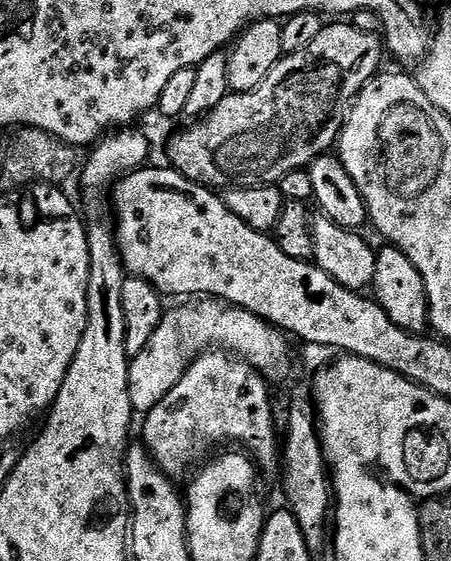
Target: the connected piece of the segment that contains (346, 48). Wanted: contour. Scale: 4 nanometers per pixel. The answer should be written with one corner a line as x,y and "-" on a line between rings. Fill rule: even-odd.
351,23
326,24
319,36
308,47
303,47
303,51
282,56
271,75
267,75
255,91
230,92
219,107
194,120
190,129
175,134
169,141
168,164
187,179
214,191
277,185
291,175
291,171
308,169
316,157
326,156
336,146
347,116
347,106
382,68
381,49
383,53
382,38
376,33
359,31

